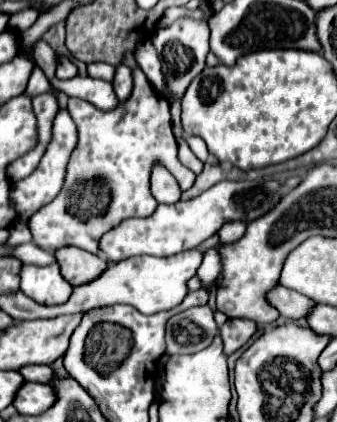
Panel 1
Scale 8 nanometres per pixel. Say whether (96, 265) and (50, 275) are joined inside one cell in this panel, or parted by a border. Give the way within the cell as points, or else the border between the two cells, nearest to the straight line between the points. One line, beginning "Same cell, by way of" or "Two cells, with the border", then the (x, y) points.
Two cells, with the border (57, 263), (60, 266), (62, 277), (64, 277), (64, 279), (68, 281), (70, 285), (73, 285), (73, 288)

